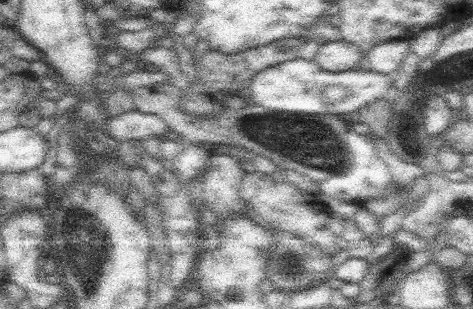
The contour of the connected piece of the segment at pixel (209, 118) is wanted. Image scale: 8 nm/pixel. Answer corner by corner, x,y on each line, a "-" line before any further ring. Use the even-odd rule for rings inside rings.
165,80
131,91
136,110
158,114
185,144
231,145
245,148
254,155
268,157
287,170
292,177
319,183
334,175
345,175
352,169
353,154
346,142
346,122
340,116
270,112
253,104
242,109
224,109
212,115
192,115
180,105
182,90

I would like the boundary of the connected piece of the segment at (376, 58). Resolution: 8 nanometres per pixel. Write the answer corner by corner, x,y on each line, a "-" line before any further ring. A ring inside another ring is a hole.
411,38
392,39
374,46
367,55
373,72
392,76
411,49

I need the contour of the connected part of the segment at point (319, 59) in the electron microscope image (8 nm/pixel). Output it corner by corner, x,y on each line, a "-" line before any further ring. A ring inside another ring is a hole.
344,39
338,42
324,41
314,60
326,72
357,70
363,58
359,49
356,44

